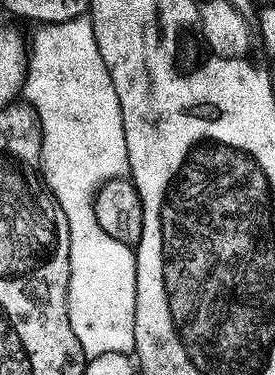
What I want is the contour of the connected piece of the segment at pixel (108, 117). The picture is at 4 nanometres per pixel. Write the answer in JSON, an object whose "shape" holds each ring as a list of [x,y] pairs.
{"shape":[[[90,18],[44,23],[34,29],[35,36],[29,39],[27,80],[23,82],[21,95],[39,116],[39,130],[43,132],[39,154],[41,178],[69,221],[69,325],[89,357],[101,353],[131,355],[135,350],[135,252],[130,246],[109,237],[94,215],[95,196],[100,187],[111,179],[126,176],[129,171],[121,105],[117,89],[113,89],[111,68],[101,57],[101,49],[97,49]]]}

